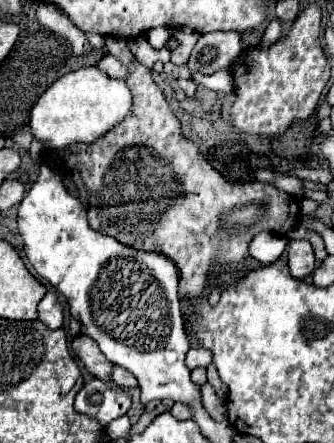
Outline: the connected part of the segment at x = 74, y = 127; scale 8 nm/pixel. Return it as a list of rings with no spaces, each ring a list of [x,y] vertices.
[[[96,66],[80,68],[58,78],[34,104],[30,114],[30,128],[48,150],[60,150],[70,144],[92,144],[102,138],[114,124],[120,124],[132,108],[130,88],[124,80],[110,78]]]

